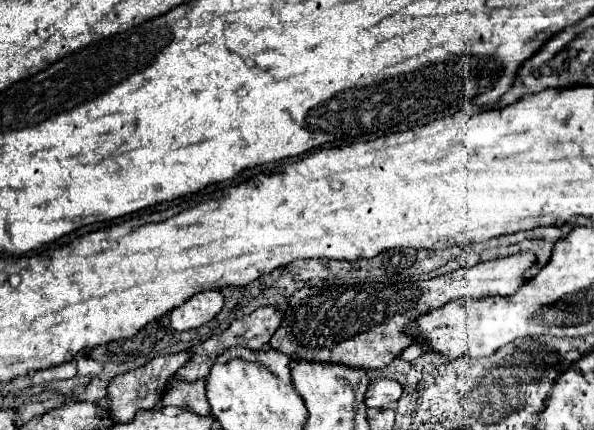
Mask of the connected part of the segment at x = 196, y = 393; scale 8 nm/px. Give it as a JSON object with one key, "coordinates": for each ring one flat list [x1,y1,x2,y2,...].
{"coordinates":[[177,378,169,380,167,392,161,398,161,406,183,406,197,414,211,414,203,380,195,382,177,382]]}

